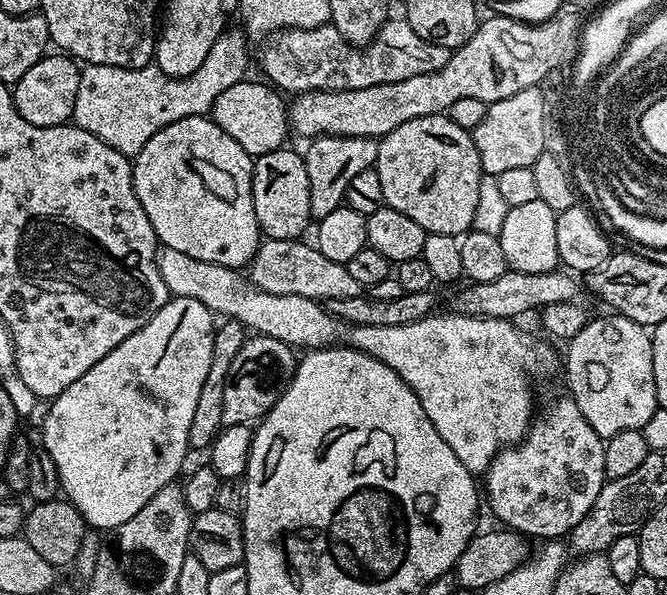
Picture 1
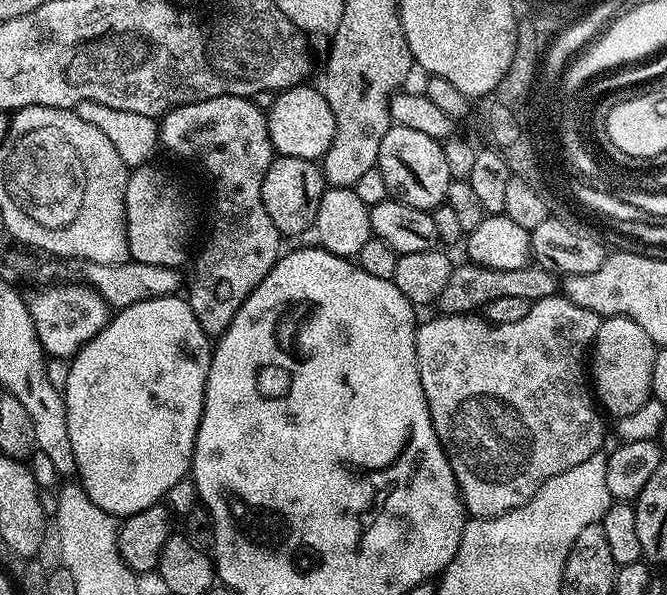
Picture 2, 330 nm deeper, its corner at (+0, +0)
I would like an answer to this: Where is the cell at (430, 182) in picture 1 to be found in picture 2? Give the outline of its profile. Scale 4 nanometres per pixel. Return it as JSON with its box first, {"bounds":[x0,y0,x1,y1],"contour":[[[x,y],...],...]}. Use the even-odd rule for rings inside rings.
{"bounds":[376,126,453,210],"contour":[[[406,126],[389,128],[386,138],[382,138],[382,146],[378,146],[376,167],[380,169],[382,178],[386,178],[389,193],[405,204],[431,210],[447,201],[448,188],[453,182],[450,166],[446,164],[443,143],[430,138],[430,134]]]}

